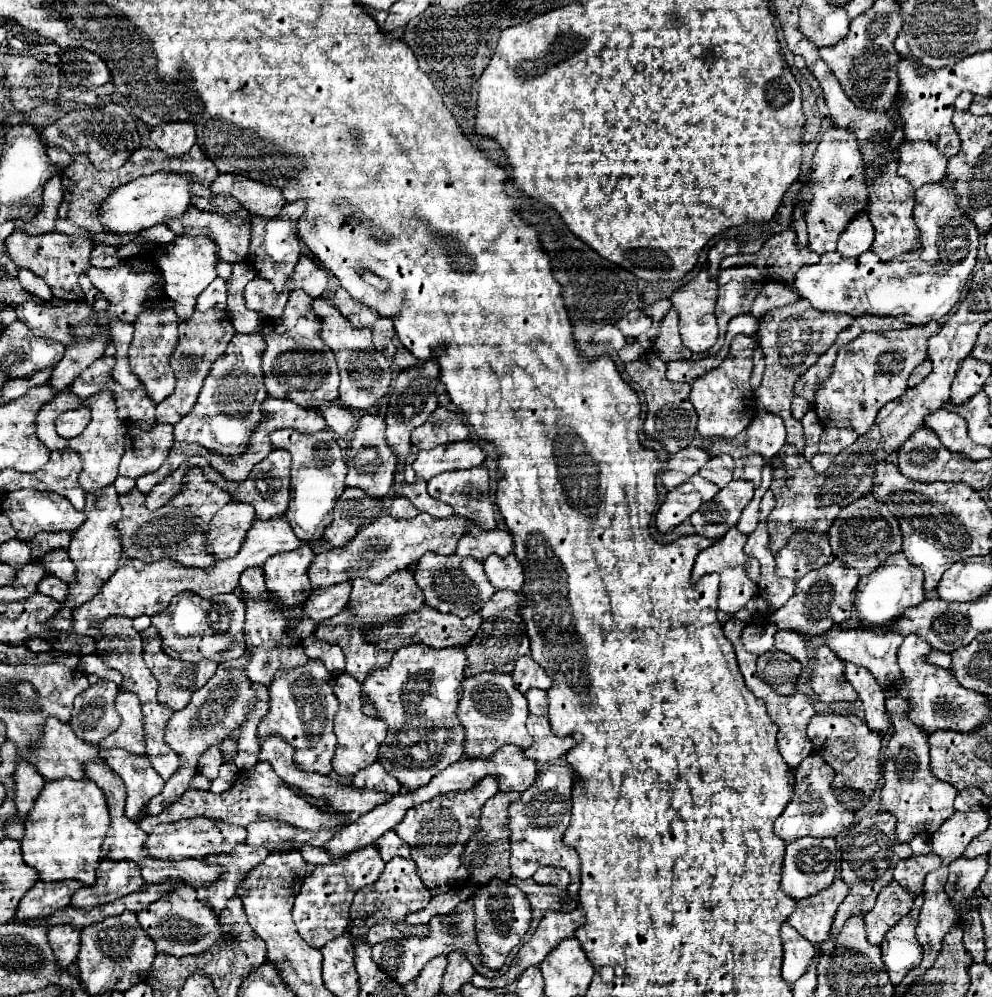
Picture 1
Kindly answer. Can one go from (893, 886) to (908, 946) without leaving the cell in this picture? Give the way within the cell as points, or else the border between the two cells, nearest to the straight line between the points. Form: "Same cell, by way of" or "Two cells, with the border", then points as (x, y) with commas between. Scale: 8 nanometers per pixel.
Two cells, with the border (880, 946), (886, 933), (911, 911), (917, 896)

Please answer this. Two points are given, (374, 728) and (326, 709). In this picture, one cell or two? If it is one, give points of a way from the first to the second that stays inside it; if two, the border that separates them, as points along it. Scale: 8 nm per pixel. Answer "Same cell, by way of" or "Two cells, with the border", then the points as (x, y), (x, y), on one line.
Two cells, with the border (333, 770), (332, 759), (337, 749), (337, 737), (333, 730), (333, 722), (339, 709), (339, 701), (333, 694), (335, 676)

